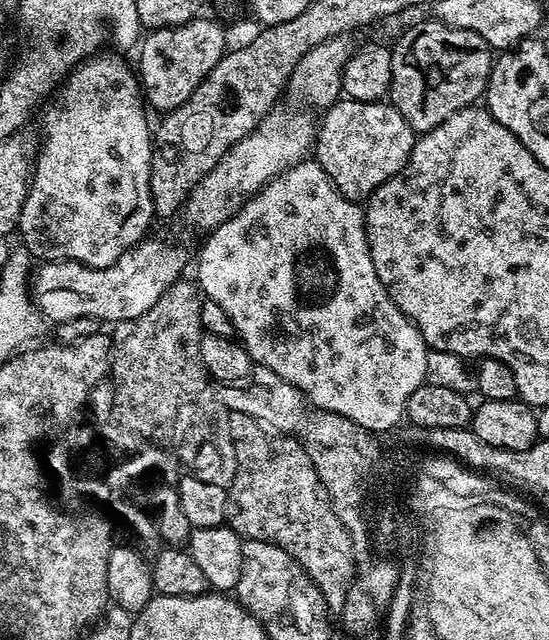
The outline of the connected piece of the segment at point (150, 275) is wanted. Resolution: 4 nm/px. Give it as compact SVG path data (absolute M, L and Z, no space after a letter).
M146 237L123 252L109 267L89 267L86 263L45 261L36 268L31 279L31 294L37 310L54 323L75 317L91 317L109 325L147 313L172 283L182 278L185 251L161 239Z

